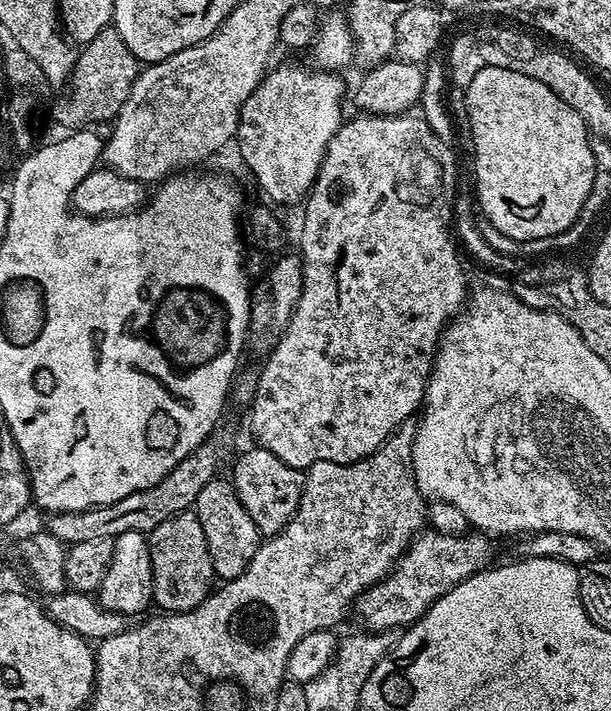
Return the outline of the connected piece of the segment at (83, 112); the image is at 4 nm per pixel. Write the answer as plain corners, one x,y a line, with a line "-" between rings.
109,26
98,30
98,34
94,34
94,38
90,38
90,42
75,53
70,71
67,73
68,85
61,90
57,100
55,97
51,101
50,112
52,108
53,118
64,127
64,130
96,126
92,124
100,124
103,120
115,121
141,71
141,61
136,59
130,46
122,42
115,27

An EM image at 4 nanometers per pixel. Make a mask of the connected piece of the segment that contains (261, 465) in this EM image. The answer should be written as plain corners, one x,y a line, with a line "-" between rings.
252,446
249,452
237,458
230,479
242,506
246,506
246,514
254,518
254,526
260,531
261,537
267,538
279,534
296,513
306,476
301,469
286,466
286,462
270,454
270,450

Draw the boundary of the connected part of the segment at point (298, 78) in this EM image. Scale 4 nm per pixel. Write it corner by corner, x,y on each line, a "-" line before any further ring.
280,64
274,68
265,71
259,86
252,91
250,98
246,98
240,111
234,144
240,147
240,156
245,166
252,171
257,186
269,196
267,199
273,205
299,205
312,191
316,175
320,172
324,157
328,155
328,143
340,129
340,99
344,96
344,84
339,80
339,75
312,66
303,68
300,64

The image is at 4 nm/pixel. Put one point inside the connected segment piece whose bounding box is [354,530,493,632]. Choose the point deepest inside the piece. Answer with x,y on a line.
434,563

